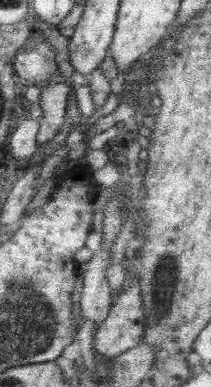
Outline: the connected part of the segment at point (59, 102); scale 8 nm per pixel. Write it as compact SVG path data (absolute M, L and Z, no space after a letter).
M57 77L57 80L50 82L41 88L41 98L39 103L42 108L41 127L37 137L37 144L44 146L53 141L62 126L66 124L66 104L70 98L71 83Z

